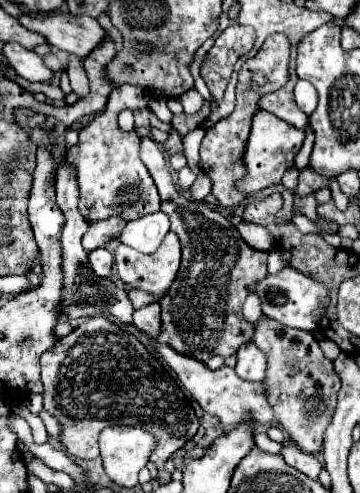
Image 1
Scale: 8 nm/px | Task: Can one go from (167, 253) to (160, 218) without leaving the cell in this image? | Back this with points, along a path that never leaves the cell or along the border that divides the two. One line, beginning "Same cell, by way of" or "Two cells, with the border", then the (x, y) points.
Two cells, with the border (115, 245), (126, 245), (141, 253), (151, 254), (159, 248), (165, 235), (170, 230)

